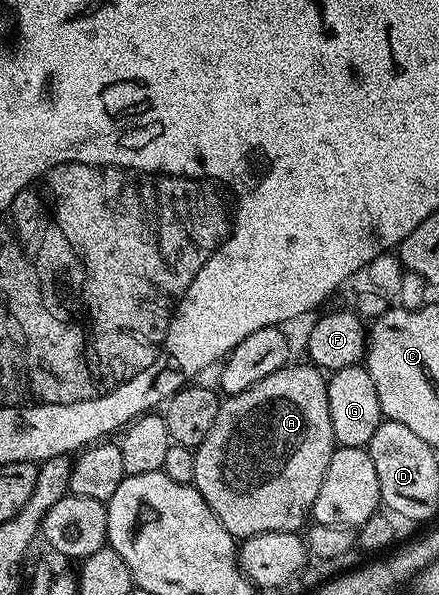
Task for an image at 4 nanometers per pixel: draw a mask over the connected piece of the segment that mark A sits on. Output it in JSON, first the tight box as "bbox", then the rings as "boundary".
{"bbox":[192,364,335,540],"boundary":[[[286,364],[279,372],[271,372],[271,376],[259,380],[243,392],[228,395],[222,401],[219,416],[215,416],[215,424],[211,427],[211,432],[207,432],[207,440],[203,440],[203,444],[195,447],[195,476],[192,485],[197,487],[198,492],[203,496],[203,500],[207,500],[207,504],[213,509],[215,516],[219,516],[223,528],[227,528],[227,532],[237,540],[244,540],[263,532],[300,531],[302,529],[300,526],[303,525],[302,527],[304,527],[310,517],[315,504],[315,496],[319,496],[319,484],[323,484],[327,464],[331,464],[335,443],[333,441],[333,429],[331,428],[331,412],[327,404],[329,388],[326,375],[312,364],[304,364],[305,366],[293,365]]]}

